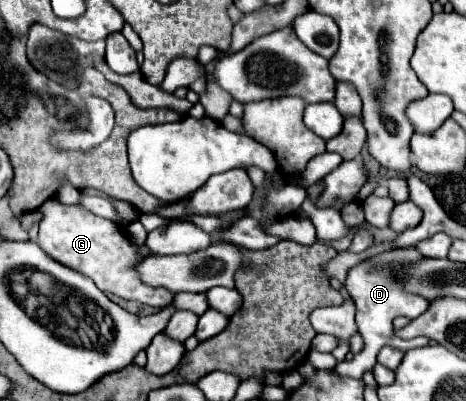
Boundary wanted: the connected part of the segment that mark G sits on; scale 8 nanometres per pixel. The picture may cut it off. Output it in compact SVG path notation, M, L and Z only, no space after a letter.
M54 200L44 202L40 208L44 212L44 218L40 222L38 246L50 258L92 278L100 290L112 292L124 300L138 300L154 308L164 308L164 304L168 304L174 298L170 290L150 288L148 284L140 280L136 266L144 258L136 252L132 240L128 238L128 232L124 236L122 228L116 222L100 218L82 206L68 206L68 204L54 202Z

